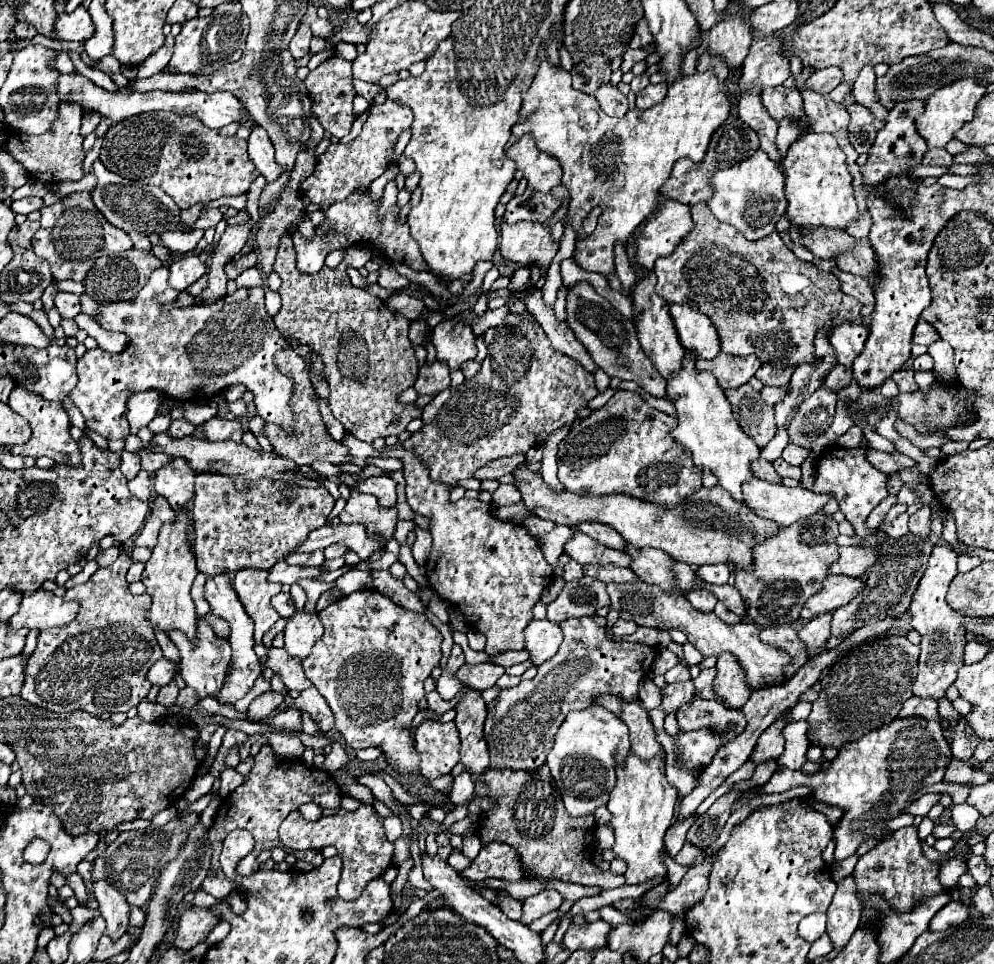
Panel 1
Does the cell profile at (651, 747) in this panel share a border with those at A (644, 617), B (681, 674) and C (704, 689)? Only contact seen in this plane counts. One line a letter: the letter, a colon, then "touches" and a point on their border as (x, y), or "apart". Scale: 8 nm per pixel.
A: apart
B: apart
C: apart

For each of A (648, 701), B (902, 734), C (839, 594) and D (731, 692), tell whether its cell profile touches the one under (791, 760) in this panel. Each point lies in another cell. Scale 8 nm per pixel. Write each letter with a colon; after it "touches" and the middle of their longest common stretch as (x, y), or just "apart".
A: apart
B: touches (792, 769)
C: apart
D: apart

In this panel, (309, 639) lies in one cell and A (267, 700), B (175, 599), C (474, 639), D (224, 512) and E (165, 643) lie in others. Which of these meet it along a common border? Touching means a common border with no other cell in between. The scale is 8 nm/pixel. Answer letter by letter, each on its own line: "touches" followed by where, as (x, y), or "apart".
A: apart
B: apart
C: apart
D: apart
E: apart

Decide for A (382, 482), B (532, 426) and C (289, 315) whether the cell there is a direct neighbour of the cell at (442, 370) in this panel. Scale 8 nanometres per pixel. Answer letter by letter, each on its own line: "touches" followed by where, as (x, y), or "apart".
A: apart
B: touches (441, 391)
C: touches (416, 377)

